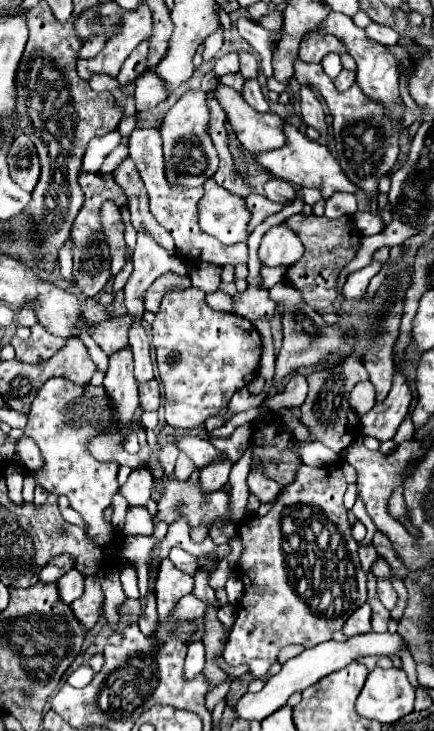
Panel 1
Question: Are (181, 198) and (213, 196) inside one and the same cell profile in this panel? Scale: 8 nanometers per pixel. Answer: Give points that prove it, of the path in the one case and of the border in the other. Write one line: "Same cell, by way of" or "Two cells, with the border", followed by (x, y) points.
Two cells, with the border (202, 186), (203, 195), (197, 204), (197, 218), (200, 229), (208, 233), (208, 235), (216, 237), (224, 245), (247, 242)

